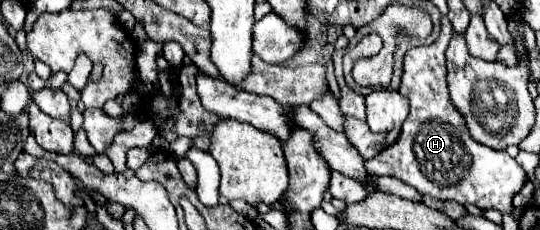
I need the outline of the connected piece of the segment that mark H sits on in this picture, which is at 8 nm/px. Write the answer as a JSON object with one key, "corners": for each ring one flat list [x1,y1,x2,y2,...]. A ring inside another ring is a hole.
{"corners":[[448,17,442,19,442,33,440,37,428,45,428,47,414,47,404,55,402,65,402,83,400,93,410,101,410,113,408,119,402,125,402,133,388,149,384,149,374,159,366,161,366,169,372,175,392,175,420,191,422,195,430,195,434,199,446,201,458,201,460,205,472,203,480,209,498,209,500,213,506,213,512,209,512,197,522,189,524,185,524,169,506,153,490,149,470,137,470,131,466,127,466,121,462,113,458,113,448,97,448,83,446,83,446,59,444,51,448,47,448,41,452,37,452,23]]}

